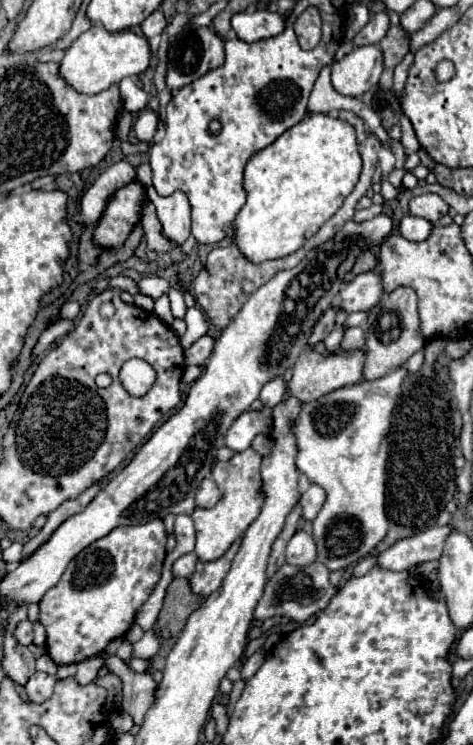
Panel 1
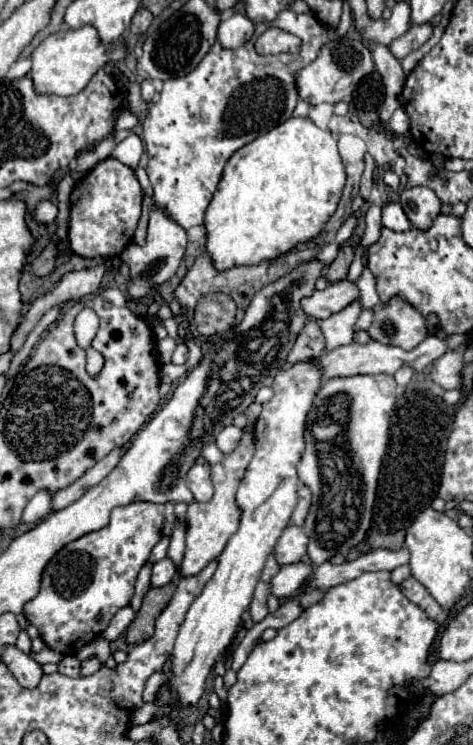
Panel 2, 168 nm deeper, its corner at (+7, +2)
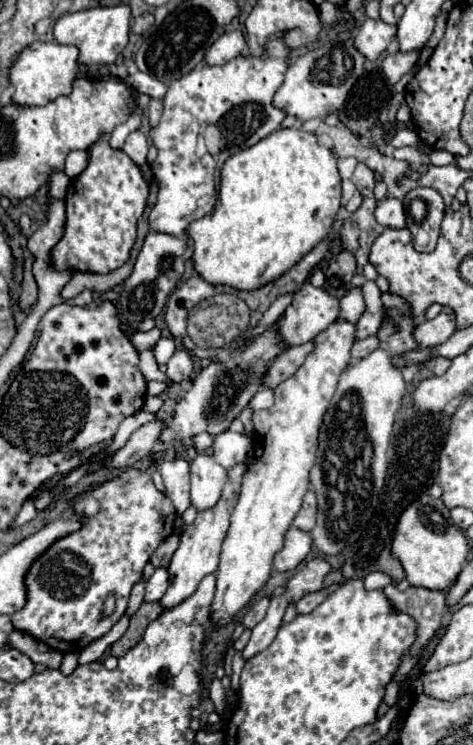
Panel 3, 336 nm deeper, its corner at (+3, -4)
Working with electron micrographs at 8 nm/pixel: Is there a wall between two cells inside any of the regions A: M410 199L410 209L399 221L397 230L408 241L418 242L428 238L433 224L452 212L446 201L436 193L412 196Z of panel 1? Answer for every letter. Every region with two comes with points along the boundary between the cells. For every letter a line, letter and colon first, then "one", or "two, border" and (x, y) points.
A: two, border (407, 212), (425, 218), (432, 224)

